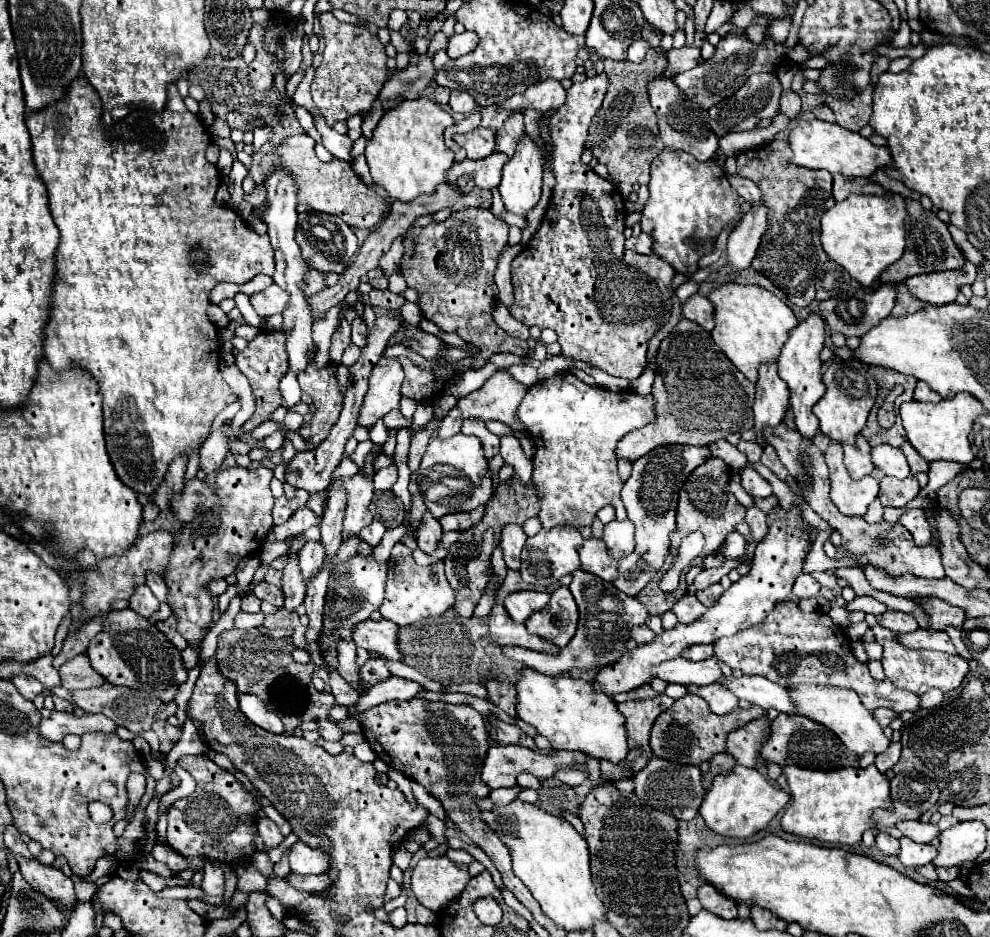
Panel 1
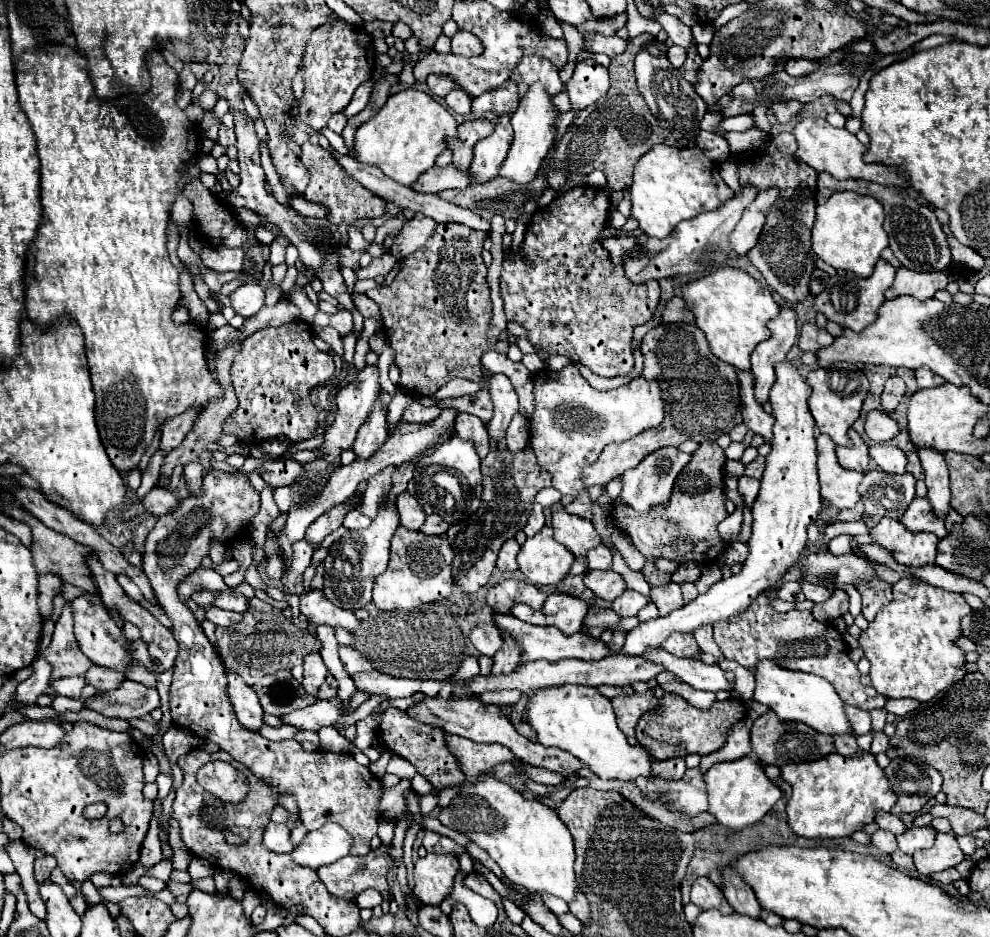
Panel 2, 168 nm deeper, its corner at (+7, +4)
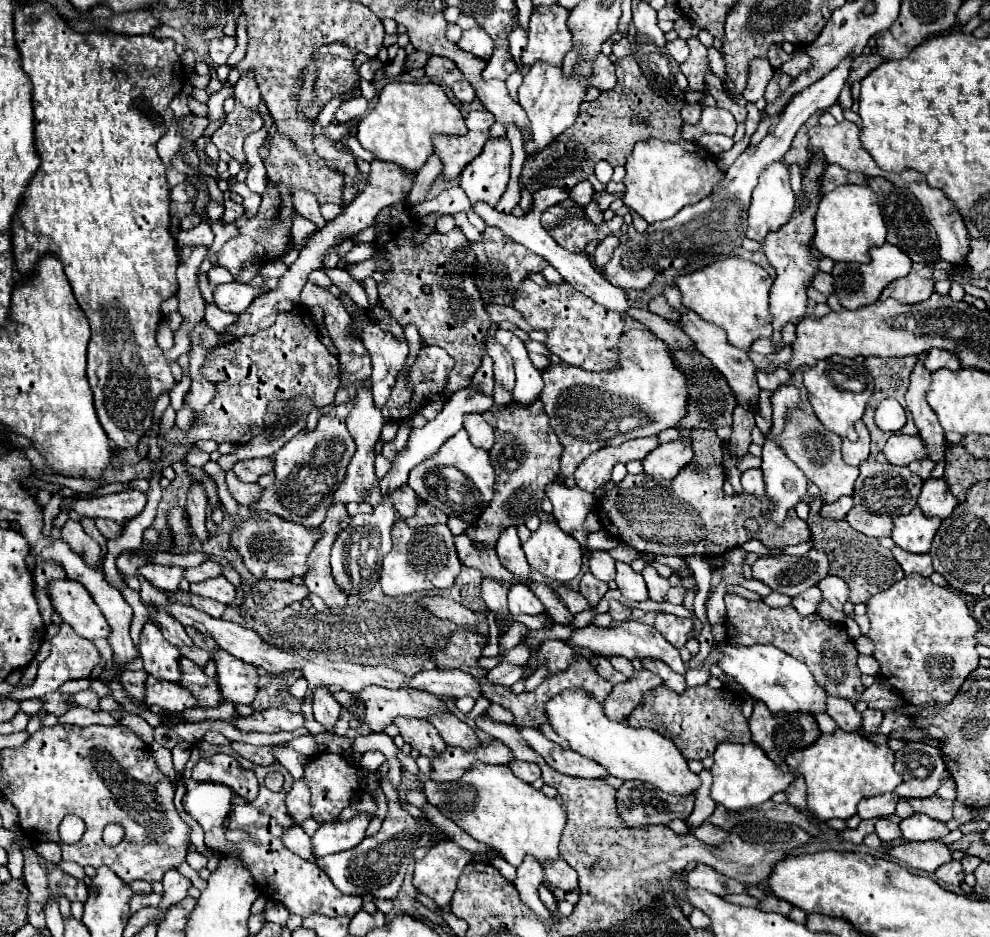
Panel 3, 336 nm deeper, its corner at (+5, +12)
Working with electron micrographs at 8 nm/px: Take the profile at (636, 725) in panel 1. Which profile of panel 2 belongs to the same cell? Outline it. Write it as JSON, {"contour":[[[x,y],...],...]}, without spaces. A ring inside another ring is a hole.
{"contour":[[[650,688],[644,694],[632,694],[632,696],[616,696],[616,698],[612,698],[612,706],[614,706],[614,712],[618,716],[618,726],[626,734],[626,738],[628,738],[628,742],[632,746],[638,744],[634,730],[636,730],[636,724],[638,724],[640,716],[646,714],[648,710],[656,708],[662,696],[664,696],[662,688]]]}

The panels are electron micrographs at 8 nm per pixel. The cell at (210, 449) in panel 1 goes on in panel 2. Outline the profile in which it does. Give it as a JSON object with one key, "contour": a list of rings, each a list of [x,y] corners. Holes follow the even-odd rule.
{"contour":[[[200,458],[188,462],[184,466],[184,478],[186,478],[186,484],[188,484],[188,490],[192,494],[198,494],[200,492],[200,486],[202,486],[202,474],[204,474],[204,466],[200,462]]]}

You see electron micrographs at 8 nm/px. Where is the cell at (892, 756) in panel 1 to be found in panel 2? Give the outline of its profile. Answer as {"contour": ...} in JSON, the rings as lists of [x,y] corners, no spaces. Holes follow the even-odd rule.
{"contour":[[[874,732],[874,742],[872,742],[872,748],[870,748],[870,752],[874,754],[874,756],[878,756],[880,752],[886,752],[888,750],[888,736],[884,734],[884,732]]]}

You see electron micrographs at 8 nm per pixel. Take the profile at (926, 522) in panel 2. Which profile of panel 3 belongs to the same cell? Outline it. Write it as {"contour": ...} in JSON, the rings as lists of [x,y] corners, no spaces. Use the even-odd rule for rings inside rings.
{"contour":[[[928,478],[922,486],[918,506],[928,516],[948,518],[950,512],[956,508],[958,500],[952,496],[944,478]]]}

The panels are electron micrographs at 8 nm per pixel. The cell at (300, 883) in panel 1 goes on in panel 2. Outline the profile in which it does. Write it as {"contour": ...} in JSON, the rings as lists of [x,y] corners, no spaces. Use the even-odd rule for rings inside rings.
{"contour":[[[386,846],[378,852],[372,852],[366,860],[358,860],[358,856],[340,858],[328,866],[320,866],[316,870],[322,884],[326,884],[328,892],[352,900],[366,888],[376,888],[384,898],[390,898],[386,874],[392,866],[392,858],[386,854]]]}

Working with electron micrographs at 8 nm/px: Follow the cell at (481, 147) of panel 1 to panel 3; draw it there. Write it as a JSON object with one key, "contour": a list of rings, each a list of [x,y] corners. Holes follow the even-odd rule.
{"contour":[[[480,110],[470,112],[466,116],[468,132],[464,136],[444,136],[444,134],[432,136],[434,154],[438,154],[442,160],[440,172],[442,180],[456,180],[460,172],[466,168],[466,164],[470,164],[482,152],[492,124],[494,124],[492,114]]]}

